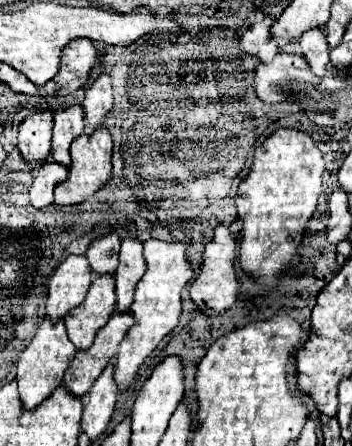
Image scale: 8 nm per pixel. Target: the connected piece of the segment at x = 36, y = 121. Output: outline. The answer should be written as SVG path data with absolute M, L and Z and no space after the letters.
M49 111L35 113L19 125L19 151L25 163L45 163L51 151L53 115Z

